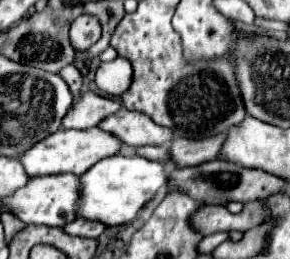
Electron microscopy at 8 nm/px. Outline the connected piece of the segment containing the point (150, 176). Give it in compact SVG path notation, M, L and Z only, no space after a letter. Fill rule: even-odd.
M113 155L95 163L81 179L81 199L77 213L85 219L97 219L107 227L119 227L137 217L137 213L161 191L167 189L169 171L163 163L139 155Z

